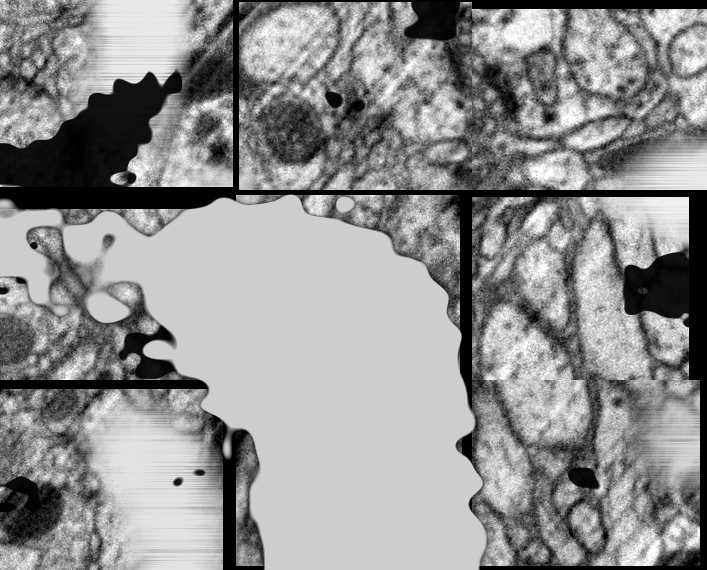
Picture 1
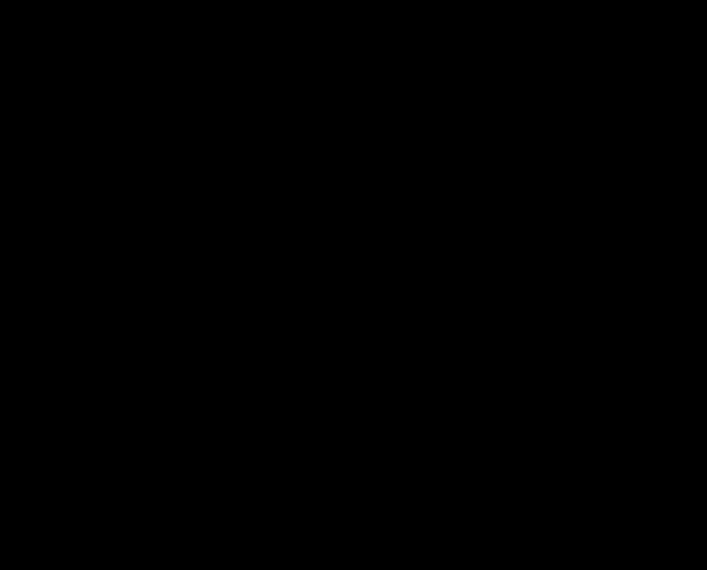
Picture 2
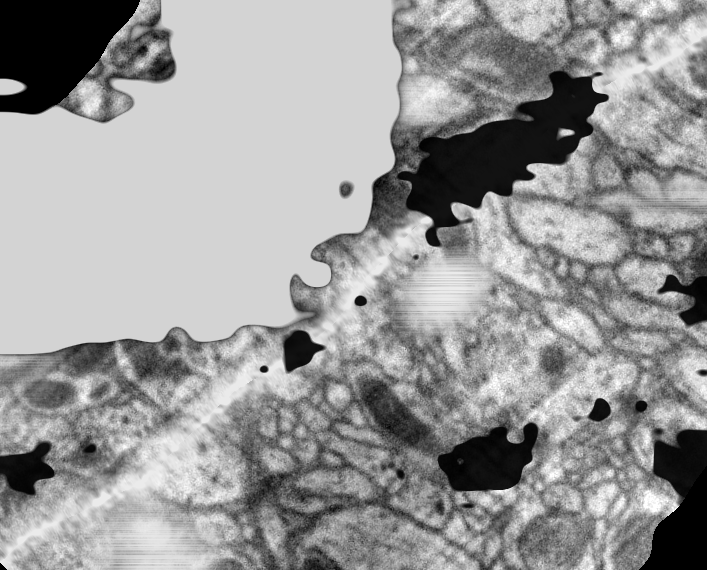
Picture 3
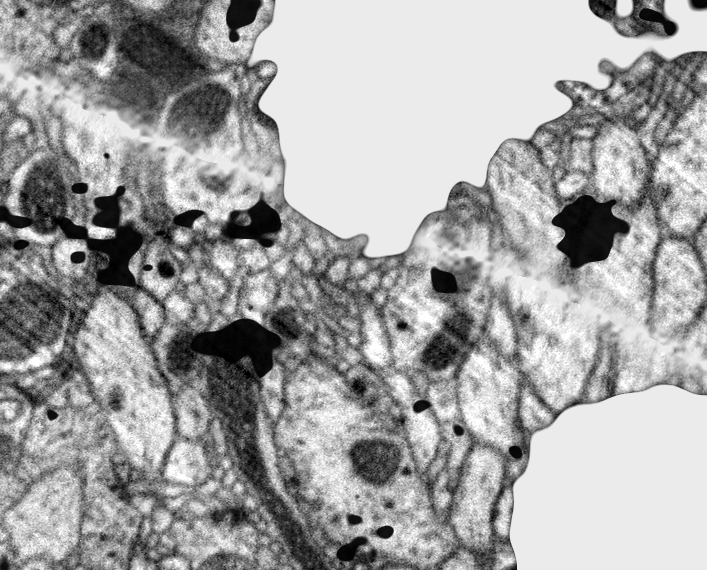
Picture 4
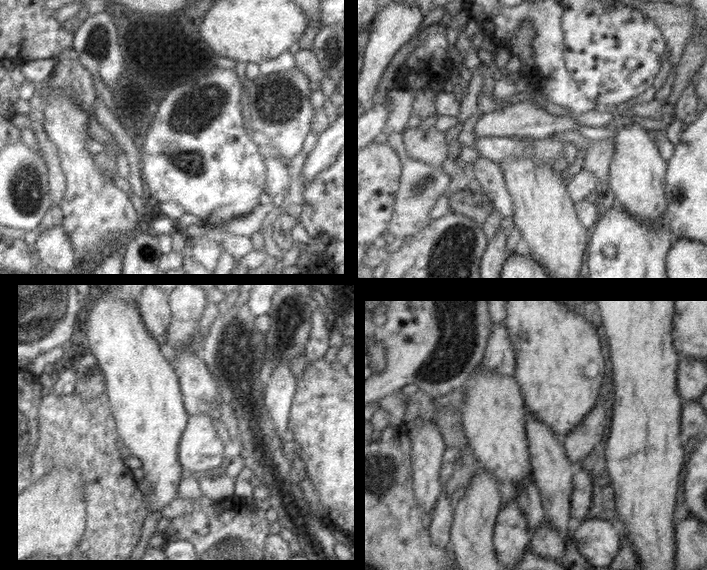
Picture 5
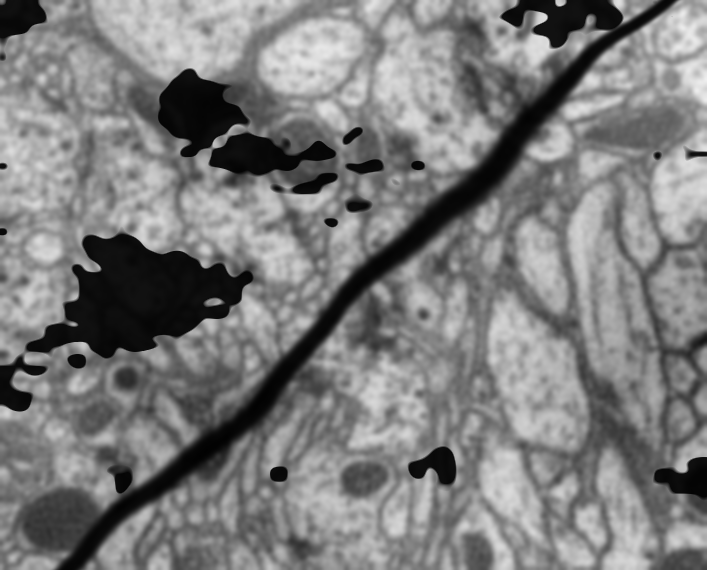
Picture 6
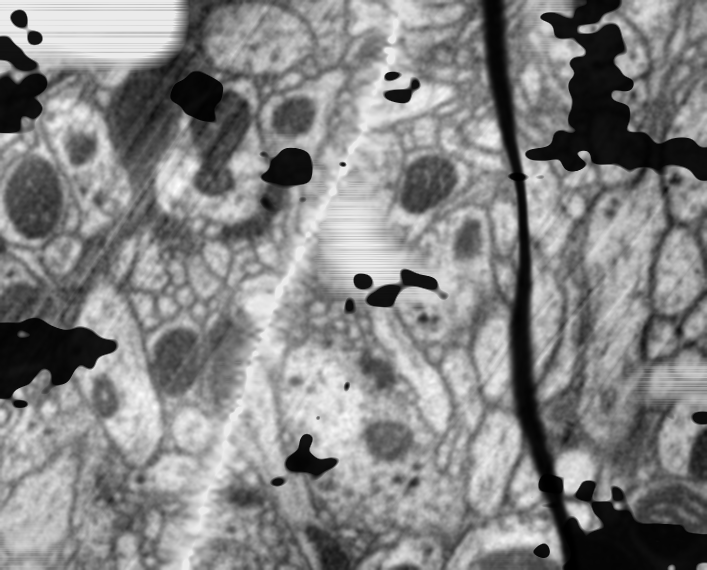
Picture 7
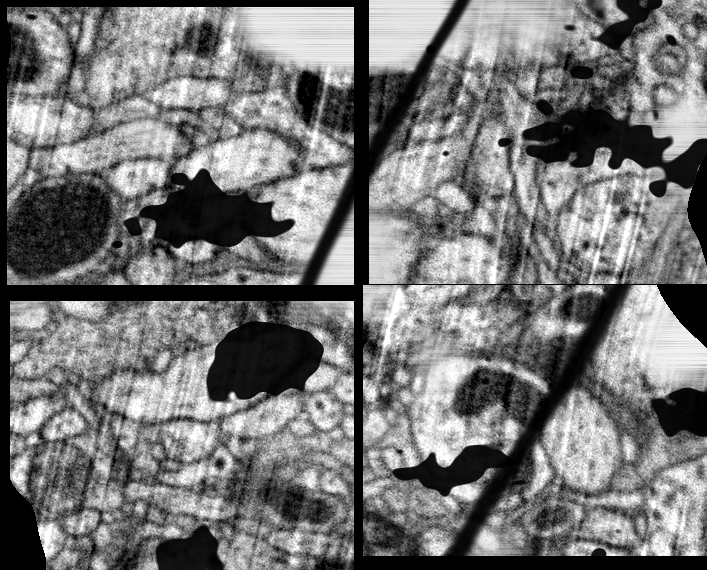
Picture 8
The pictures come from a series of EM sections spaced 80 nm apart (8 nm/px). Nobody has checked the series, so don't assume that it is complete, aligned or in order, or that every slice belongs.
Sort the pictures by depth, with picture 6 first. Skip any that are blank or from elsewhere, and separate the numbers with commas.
6, 1, 3, 8, 5, 4, 7

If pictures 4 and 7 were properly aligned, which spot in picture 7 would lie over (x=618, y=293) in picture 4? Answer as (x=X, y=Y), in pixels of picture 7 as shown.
(x=618, y=286)

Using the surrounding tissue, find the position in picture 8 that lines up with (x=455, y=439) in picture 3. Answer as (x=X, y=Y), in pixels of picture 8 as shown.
(x=201, y=510)

